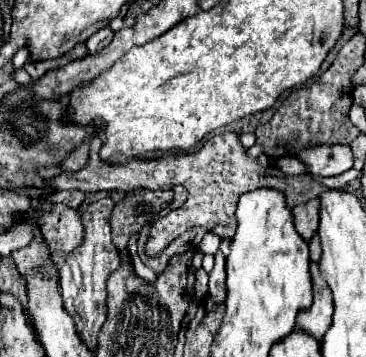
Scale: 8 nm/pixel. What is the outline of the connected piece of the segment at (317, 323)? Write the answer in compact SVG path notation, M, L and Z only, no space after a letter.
M310 263L310 273L312 273L312 283L314 283L314 303L312 303L312 307L298 313L296 329L322 341L324 331L328 331L330 321L332 321L332 309L334 309L332 293L328 289L326 281L322 279L316 263Z

